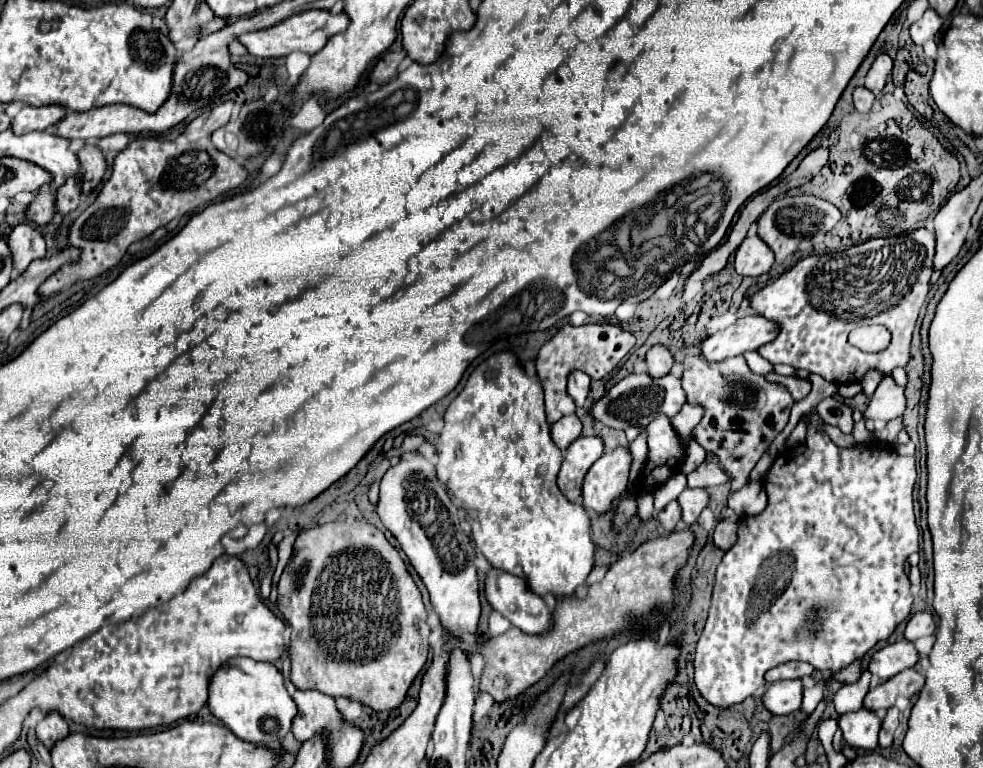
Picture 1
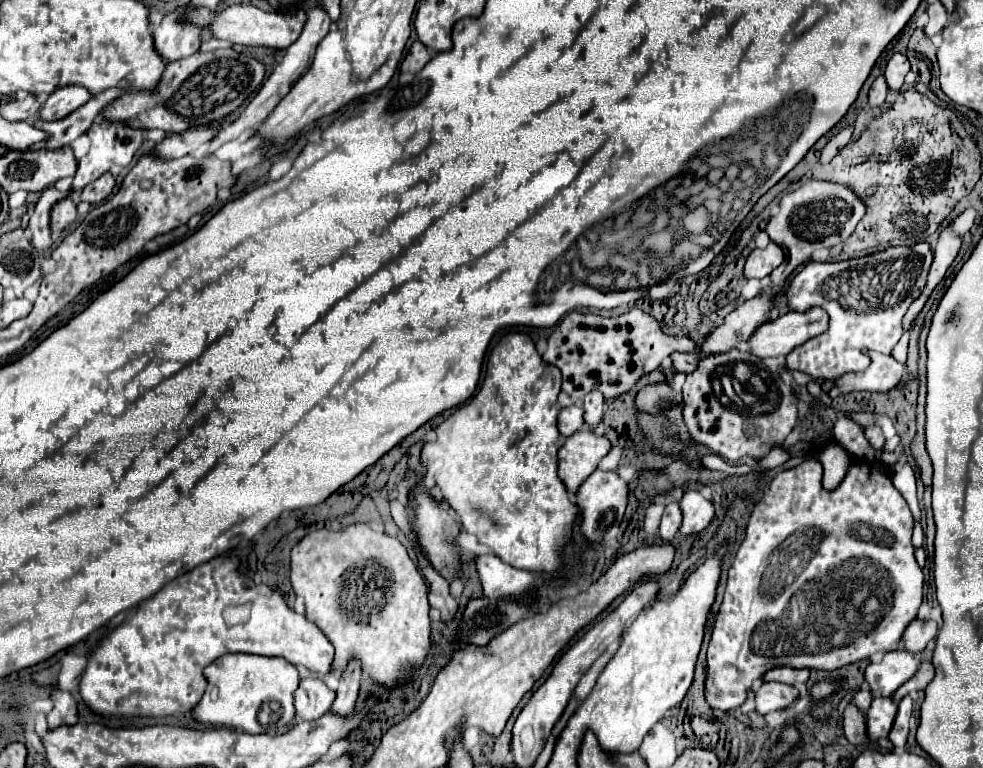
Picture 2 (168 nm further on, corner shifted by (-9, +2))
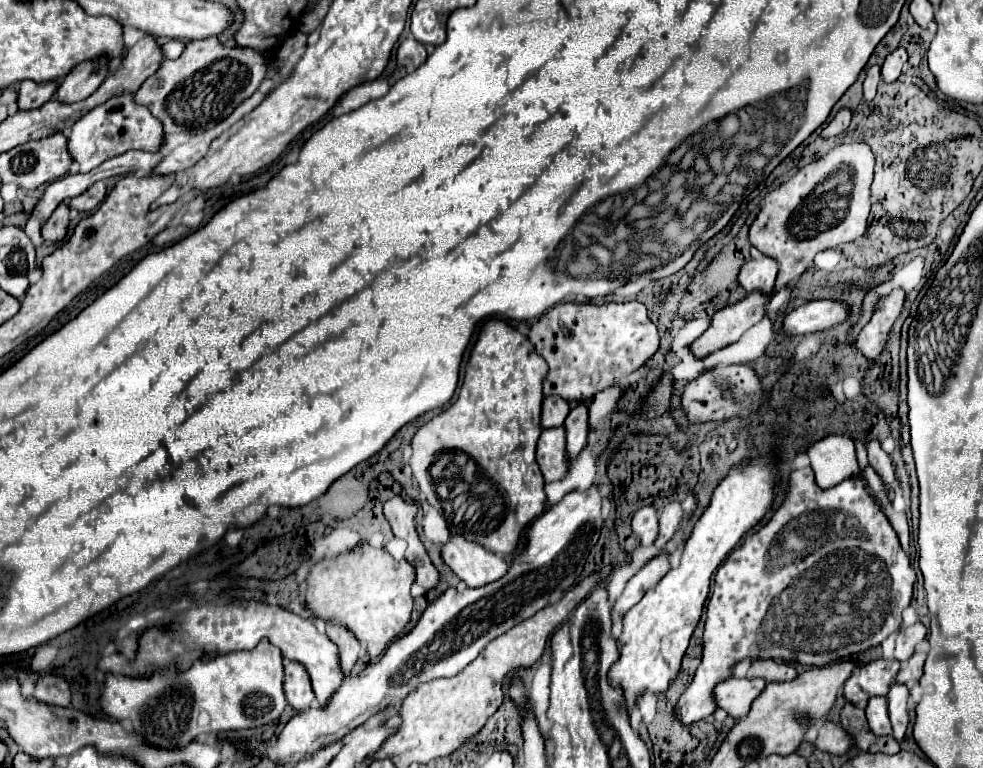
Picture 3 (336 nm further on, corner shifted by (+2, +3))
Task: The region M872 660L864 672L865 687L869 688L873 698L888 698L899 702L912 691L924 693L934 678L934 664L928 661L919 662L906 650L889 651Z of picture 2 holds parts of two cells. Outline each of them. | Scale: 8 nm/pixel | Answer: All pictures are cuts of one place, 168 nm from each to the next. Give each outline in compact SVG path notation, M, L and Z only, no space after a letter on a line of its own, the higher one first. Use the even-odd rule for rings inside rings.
M906 650L889 651L872 660L864 672L865 687L869 688L873 698L888 698L911 679L921 662Z
M921 661L920 666L914 673L911 679L908 679L906 683L903 683L894 694L891 696L893 701L899 702L905 695L914 694L912 691L920 691L920 694L924 693L930 681L934 678L935 667L934 664L928 661Z

